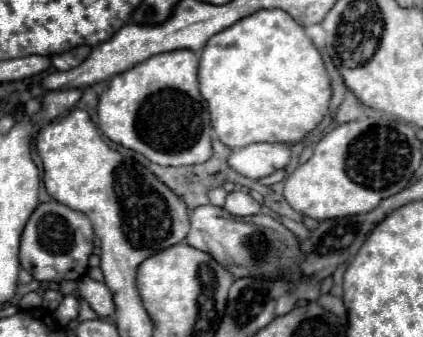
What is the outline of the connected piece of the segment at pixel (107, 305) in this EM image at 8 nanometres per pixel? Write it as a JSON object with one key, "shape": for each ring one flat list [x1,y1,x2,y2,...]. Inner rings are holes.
{"shape":[[84,275,82,279,78,279,78,291,80,295,90,303,90,307,100,315,100,317,110,317,114,315,114,301,112,301,112,293,110,289,100,283,90,279,88,275]]}

